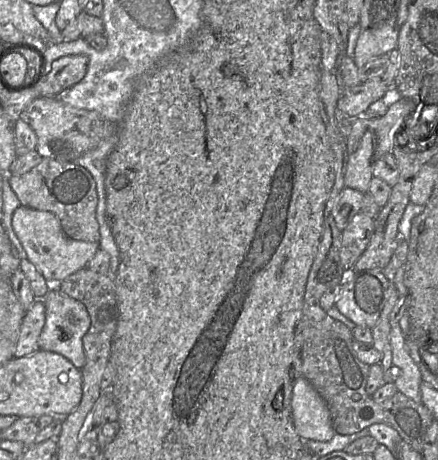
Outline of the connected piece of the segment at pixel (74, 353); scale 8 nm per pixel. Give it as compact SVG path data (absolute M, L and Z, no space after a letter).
M52 287L43 301L46 310L46 320L39 336L39 348L62 355L81 370L85 364L82 339L90 326L90 316L85 305L65 295L57 287Z

